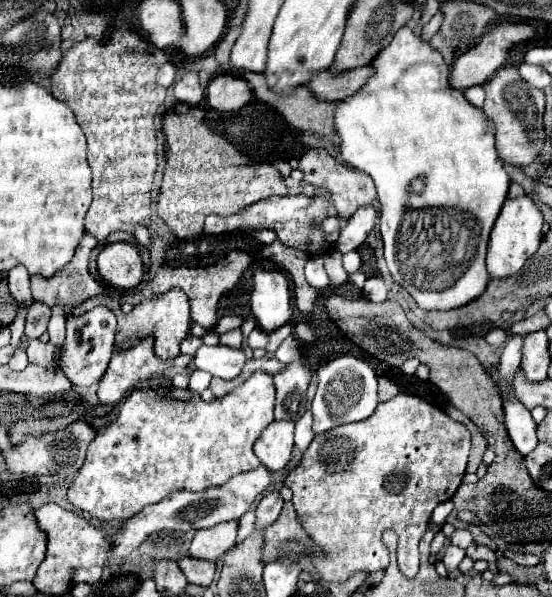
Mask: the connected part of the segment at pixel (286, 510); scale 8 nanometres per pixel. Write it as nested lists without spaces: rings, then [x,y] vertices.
[[[285,502],[279,518],[265,528],[263,532],[263,564],[269,564],[277,558],[277,548],[285,542],[285,540],[301,540],[305,544],[311,544],[311,540],[307,538],[307,534],[303,532],[301,524],[295,518],[295,510],[291,502]]]

